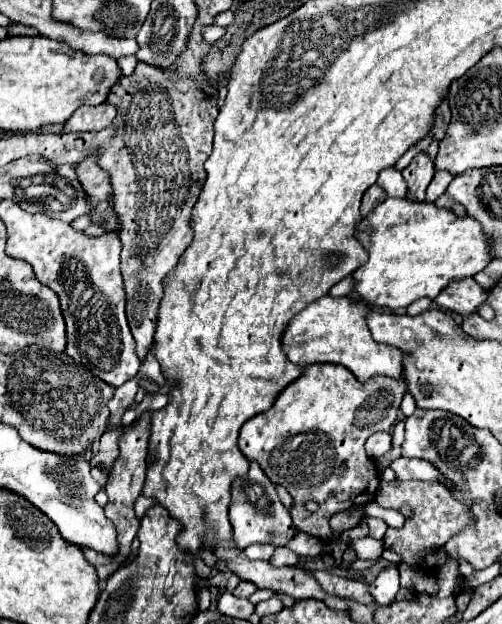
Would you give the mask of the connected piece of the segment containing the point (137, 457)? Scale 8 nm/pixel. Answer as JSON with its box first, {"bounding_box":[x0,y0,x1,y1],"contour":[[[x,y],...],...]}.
{"bounding_box":[82,412,148,586],"contour":[[[144,412],[140,416],[140,420],[136,424],[130,424],[128,430],[124,432],[124,438],[120,440],[120,456],[116,458],[116,462],[112,464],[112,470],[108,474],[108,484],[106,484],[108,504],[106,504],[104,512],[106,512],[106,518],[112,520],[112,524],[116,526],[116,532],[118,532],[118,552],[114,556],[108,556],[108,554],[96,552],[96,550],[92,550],[88,546],[82,548],[86,560],[96,568],[100,586],[104,586],[106,580],[108,580],[108,576],[126,562],[126,558],[130,554],[130,544],[132,544],[132,540],[134,540],[134,536],[138,532],[140,522],[134,516],[134,502],[140,496],[140,486],[144,484],[146,456],[148,456],[148,412]]]}

